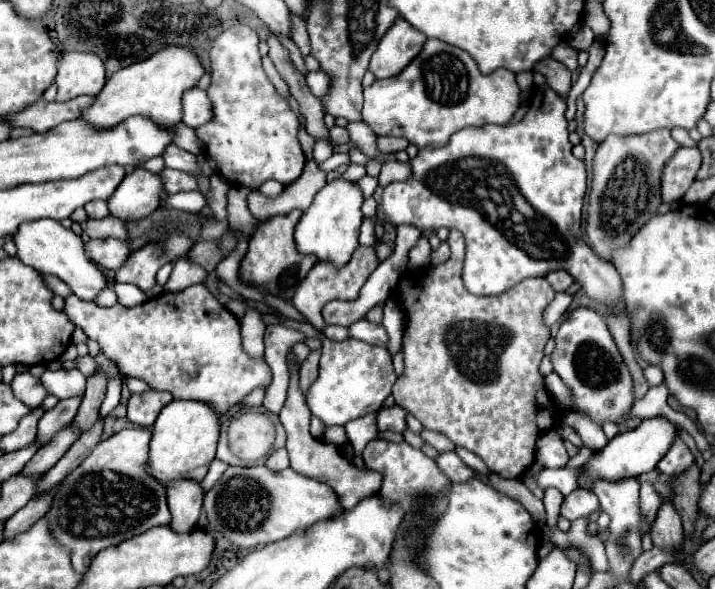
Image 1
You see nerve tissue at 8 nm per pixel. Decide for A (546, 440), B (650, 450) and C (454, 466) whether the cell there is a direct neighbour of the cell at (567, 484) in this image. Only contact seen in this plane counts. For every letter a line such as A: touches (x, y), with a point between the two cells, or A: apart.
A: touches (553, 468)
B: touches (579, 476)
C: apart

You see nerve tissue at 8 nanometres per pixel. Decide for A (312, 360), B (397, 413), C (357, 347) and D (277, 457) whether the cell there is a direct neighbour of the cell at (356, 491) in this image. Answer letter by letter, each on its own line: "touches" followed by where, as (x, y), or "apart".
A: touches (298, 380)
B: apart
C: touches (307, 405)
D: touches (288, 455)

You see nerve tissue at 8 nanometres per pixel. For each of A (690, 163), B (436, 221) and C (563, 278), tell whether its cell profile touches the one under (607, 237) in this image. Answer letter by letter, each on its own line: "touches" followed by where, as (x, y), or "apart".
A: touches (662, 174)
B: touches (589, 245)
C: apart

